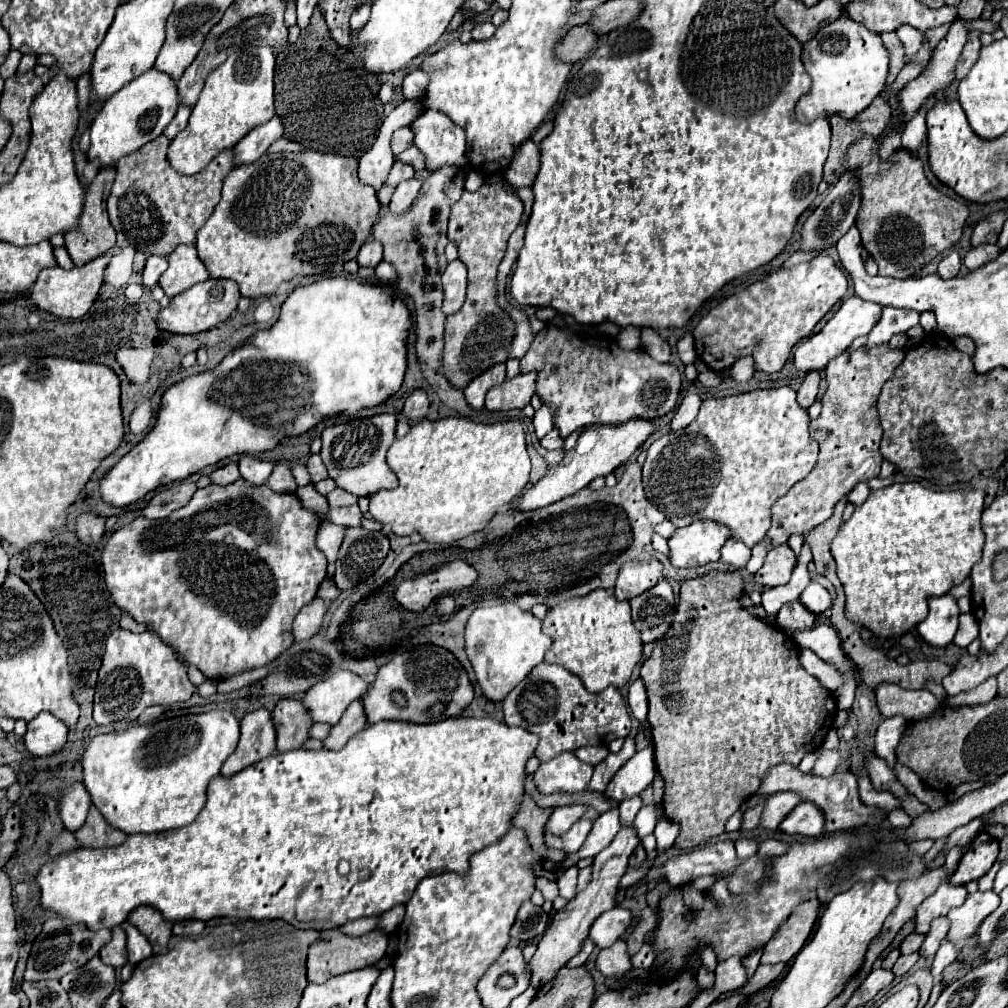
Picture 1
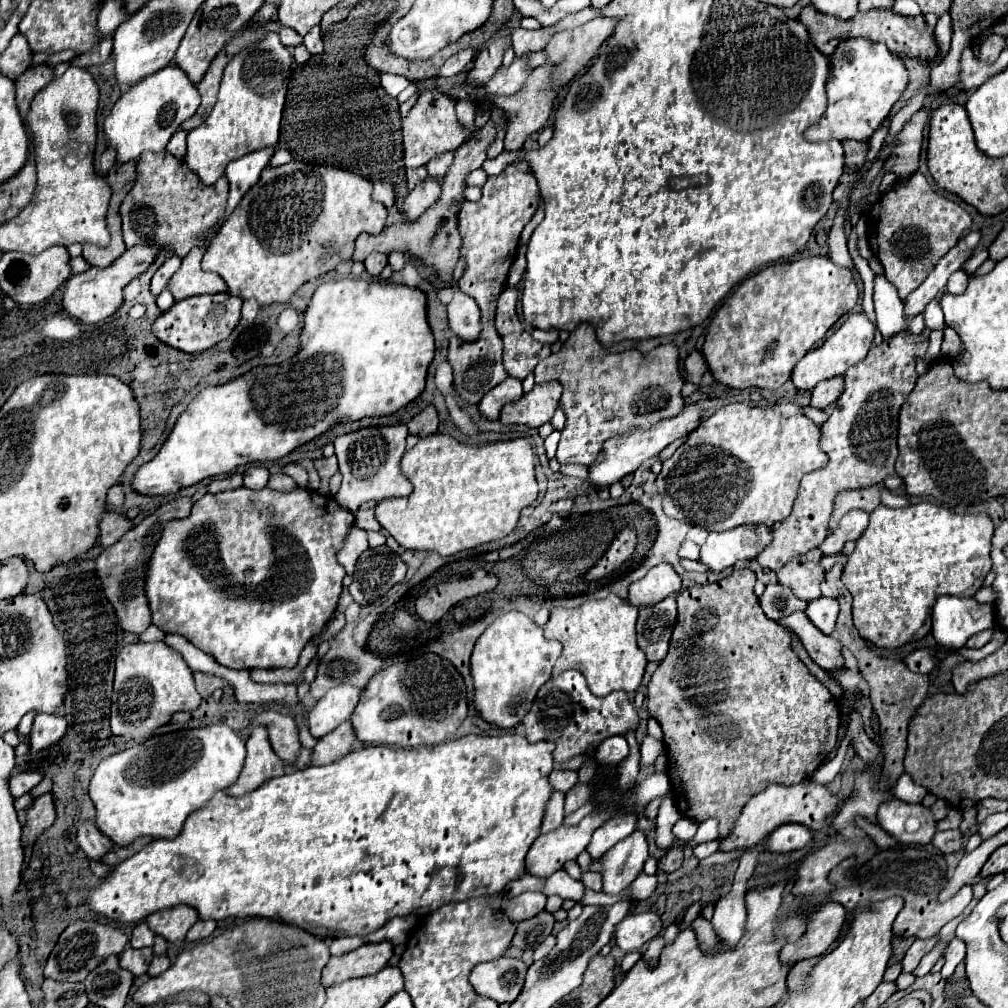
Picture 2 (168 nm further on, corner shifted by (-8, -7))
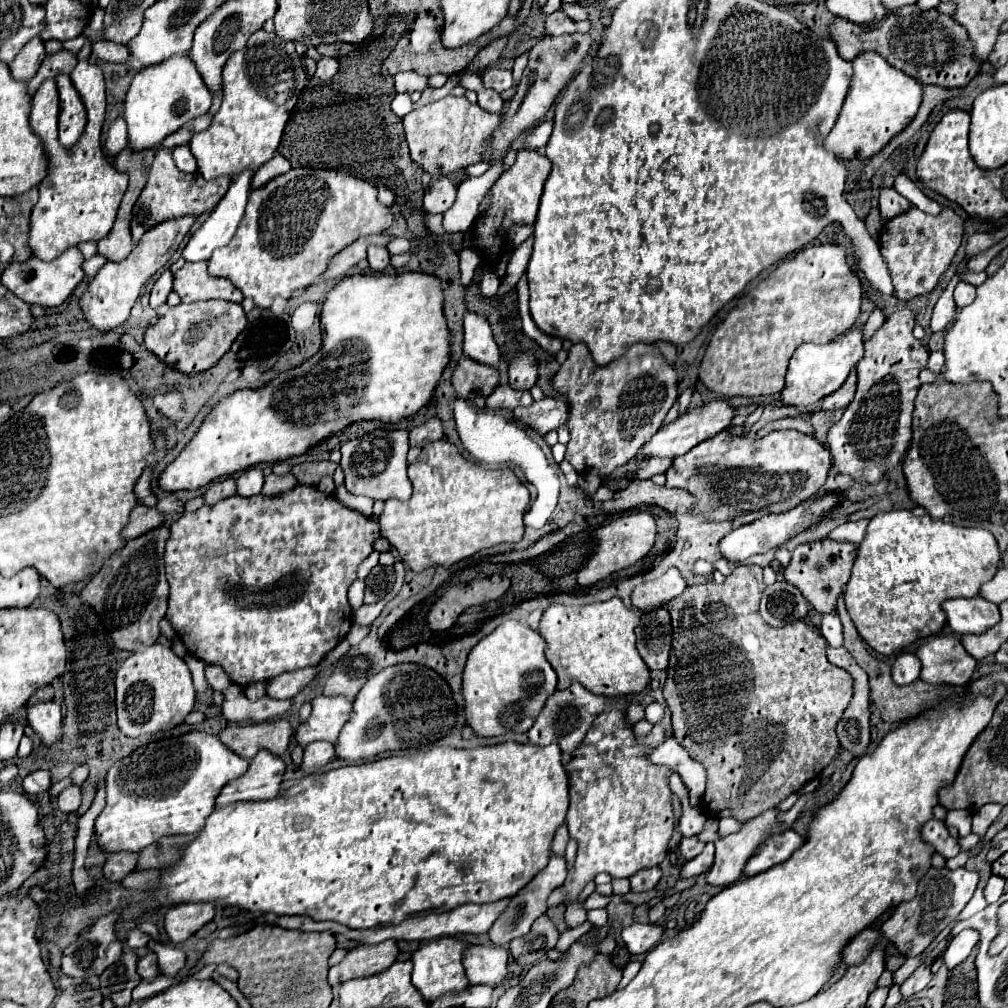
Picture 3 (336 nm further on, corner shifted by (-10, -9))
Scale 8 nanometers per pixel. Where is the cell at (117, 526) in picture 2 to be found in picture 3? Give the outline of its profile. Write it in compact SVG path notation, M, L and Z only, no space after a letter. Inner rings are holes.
M139 504L133 508L127 526L121 530L121 536L125 540L131 540L131 538L137 538L139 534L145 534L147 530L151 530L163 522L165 522L165 518L157 508L147 508L147 506Z

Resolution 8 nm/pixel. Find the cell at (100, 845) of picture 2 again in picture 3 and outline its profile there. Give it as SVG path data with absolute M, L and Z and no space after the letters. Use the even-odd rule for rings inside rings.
M115 852L115 854L107 854L105 866L103 866L103 876L107 880L119 882L133 868L135 868L135 852Z

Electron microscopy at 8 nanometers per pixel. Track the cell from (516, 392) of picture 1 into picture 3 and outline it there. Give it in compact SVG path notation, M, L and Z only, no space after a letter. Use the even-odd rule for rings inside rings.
M543 396L541 400L535 400L527 408L515 408L513 410L515 422L521 422L541 436L545 436L551 430L557 430L567 420L567 402L553 396Z

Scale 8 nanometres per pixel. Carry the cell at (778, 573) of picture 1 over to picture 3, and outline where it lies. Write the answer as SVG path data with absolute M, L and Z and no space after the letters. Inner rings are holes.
M827 538L811 544L801 544L793 550L793 558L785 568L785 580L789 584L795 584L817 612L821 614L831 612L835 610L837 596L843 592L849 580L849 570L853 566L855 554L857 554L855 546L847 546L843 542L831 542Z

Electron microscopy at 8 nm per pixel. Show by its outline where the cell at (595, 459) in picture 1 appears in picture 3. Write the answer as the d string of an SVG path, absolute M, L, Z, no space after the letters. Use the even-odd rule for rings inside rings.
M715 400L715 402L709 402L705 406L691 408L685 414L681 414L679 418L675 418L671 424L665 424L663 428L659 428L659 432L639 448L635 458L641 462L641 460L647 460L647 458L675 458L675 456L687 454L699 442L713 438L721 430L729 428L731 418L733 418L733 408L727 406L723 400Z

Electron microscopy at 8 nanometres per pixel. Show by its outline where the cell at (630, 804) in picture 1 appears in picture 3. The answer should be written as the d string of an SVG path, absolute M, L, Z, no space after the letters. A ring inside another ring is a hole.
M651 866L651 868L643 868L637 874L633 874L629 878L631 882L631 892L649 892L655 888L655 884L661 878L661 870L659 866Z

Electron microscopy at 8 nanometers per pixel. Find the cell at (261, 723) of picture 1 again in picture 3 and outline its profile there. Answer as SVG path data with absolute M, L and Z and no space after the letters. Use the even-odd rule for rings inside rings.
M259 750L255 758L251 758L249 770L221 790L221 794L217 796L217 808L233 804L237 800L247 802L275 798L281 788L283 774L285 762L269 750Z

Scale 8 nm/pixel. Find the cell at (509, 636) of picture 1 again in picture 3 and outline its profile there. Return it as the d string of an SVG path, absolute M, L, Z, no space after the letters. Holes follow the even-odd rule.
M507 620L485 636L471 652L463 670L467 724L477 736L527 732L545 700L557 690L557 674L545 656L547 642L527 622Z

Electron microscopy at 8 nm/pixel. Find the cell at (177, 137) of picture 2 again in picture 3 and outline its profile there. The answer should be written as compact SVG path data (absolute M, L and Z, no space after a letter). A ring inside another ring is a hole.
M187 144L173 148L171 154L173 154L173 160L175 160L175 164L177 164L179 170L183 170L183 172L195 172L197 170L195 158L193 158L193 154L191 154L191 150L189 150Z

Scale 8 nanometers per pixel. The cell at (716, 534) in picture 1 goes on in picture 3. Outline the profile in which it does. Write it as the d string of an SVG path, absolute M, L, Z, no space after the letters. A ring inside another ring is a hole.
M825 494L821 498L813 498L813 500L807 500L787 512L781 512L781 514L767 514L751 524L745 524L745 526L739 526L739 528L733 528L721 542L719 542L719 552L723 558L727 558L729 562L743 562L747 560L749 556L753 554L761 554L761 552L767 552L771 548L777 548L781 544L785 544L789 538L793 538L795 534L803 532L805 528L809 528L811 524L819 522L825 514L829 514L835 506L839 504L839 496L837 494Z

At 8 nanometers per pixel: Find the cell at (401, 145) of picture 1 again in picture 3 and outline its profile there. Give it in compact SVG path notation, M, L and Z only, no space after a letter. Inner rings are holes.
M447 96L423 108L411 110L403 118L403 126L413 162L419 164L433 178L439 178L451 174L451 170L457 170L459 166L469 166L483 160L479 158L479 146L483 146L487 134L491 134L491 130L499 126L499 114L481 110L477 104L471 104L465 96Z

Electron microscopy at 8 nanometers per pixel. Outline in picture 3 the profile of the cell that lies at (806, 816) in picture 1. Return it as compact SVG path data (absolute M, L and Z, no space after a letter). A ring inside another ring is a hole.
M785 830L783 834L775 834L775 838L769 838L765 842L765 846L759 848L759 854L755 854L755 858L751 858L751 862L747 862L743 872L747 876L755 876L759 872L769 870L775 864L781 864L797 848L801 848L803 842L805 842L803 836L799 836L795 830Z

